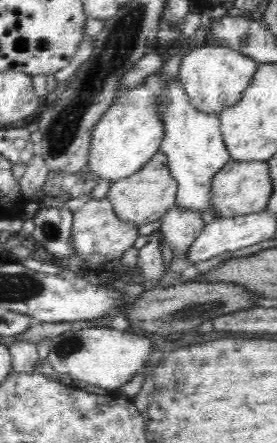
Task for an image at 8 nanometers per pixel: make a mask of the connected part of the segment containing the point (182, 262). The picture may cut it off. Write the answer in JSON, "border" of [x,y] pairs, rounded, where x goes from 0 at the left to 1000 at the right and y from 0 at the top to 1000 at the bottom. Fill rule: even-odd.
{"border":[[[621,465],[578,492],[578,501],[585,533],[628,573],[614,587],[614,612],[628,621],[650,616],[664,628],[697,619],[708,594],[682,582],[686,558],[744,499],[715,488],[715,479],[657,479]]]}

